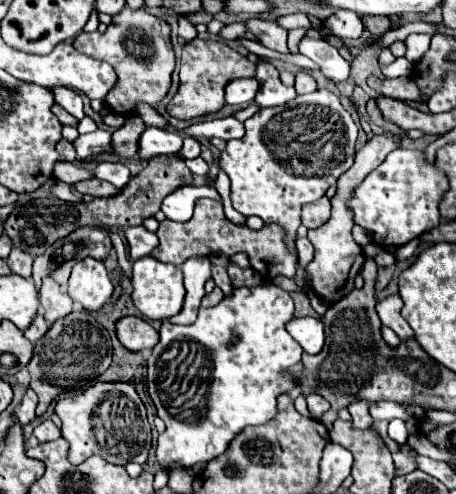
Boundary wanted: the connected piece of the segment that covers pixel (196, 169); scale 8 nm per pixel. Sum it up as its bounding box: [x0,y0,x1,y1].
[186,157,210,177]

